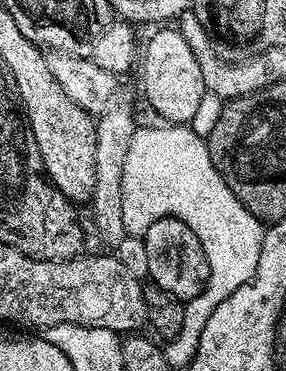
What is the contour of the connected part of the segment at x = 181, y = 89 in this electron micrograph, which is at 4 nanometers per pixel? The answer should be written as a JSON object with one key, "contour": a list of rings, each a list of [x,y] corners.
{"contour":[[[162,27],[159,33],[154,33],[150,37],[150,42],[145,42],[144,52],[140,57],[140,69],[142,65],[142,89],[146,92],[146,101],[159,113],[161,120],[175,125],[187,124],[192,115],[196,115],[200,108],[200,99],[204,99],[206,94],[206,84],[204,75],[200,75],[200,63],[196,63],[196,55],[192,55],[192,47],[188,47],[188,42],[184,40],[184,35],[178,33],[177,28]]]}

